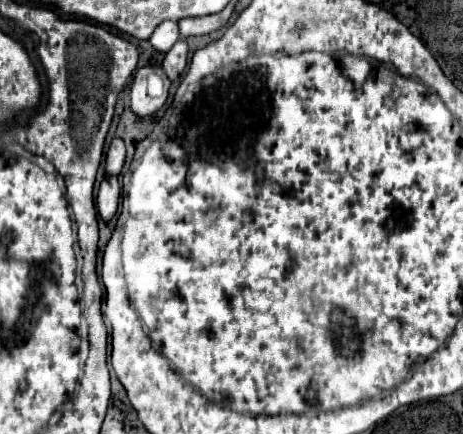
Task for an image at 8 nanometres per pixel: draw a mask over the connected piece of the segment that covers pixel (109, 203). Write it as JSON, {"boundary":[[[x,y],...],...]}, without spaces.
{"boundary":[[[105,177],[105,179],[101,181],[99,195],[97,195],[97,213],[99,213],[101,219],[111,221],[111,217],[113,217],[115,211],[117,211],[119,197],[121,197],[119,177]]]}

